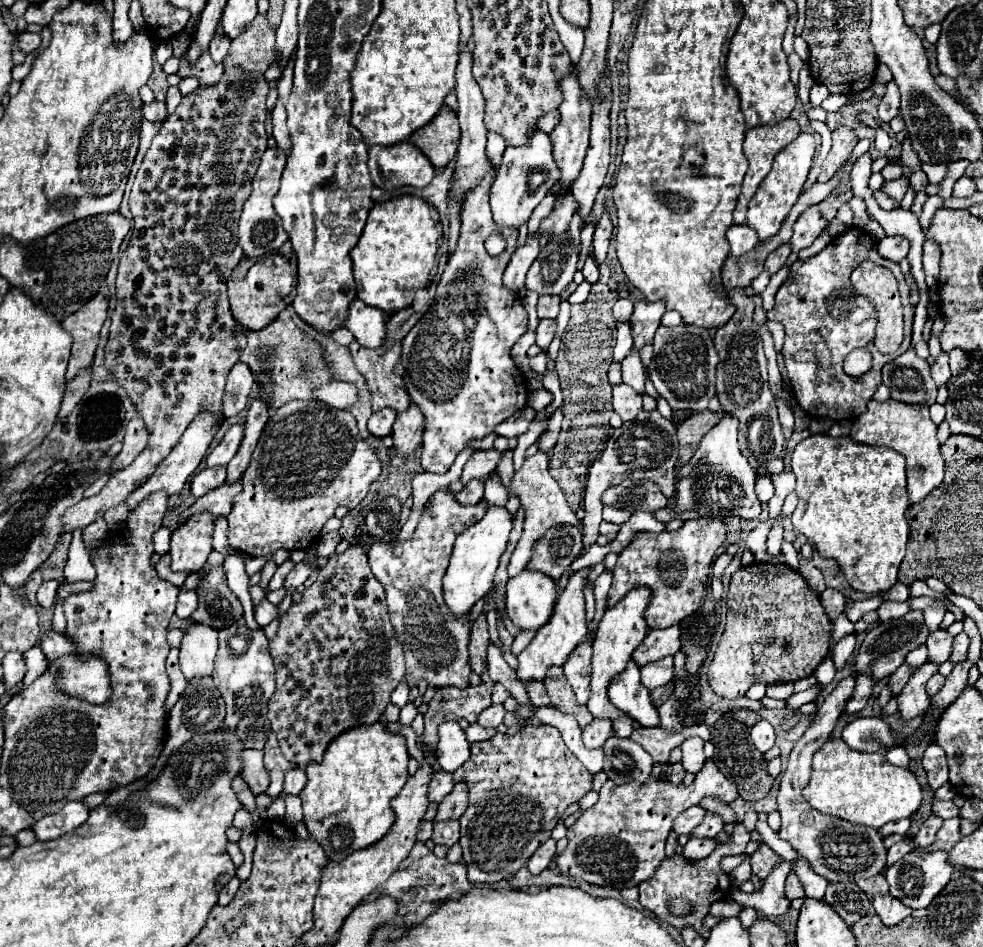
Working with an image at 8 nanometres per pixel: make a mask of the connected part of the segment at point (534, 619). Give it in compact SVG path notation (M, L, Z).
M524 570L506 586L508 614L520 630L540 630L550 620L556 598L554 580L542 572Z

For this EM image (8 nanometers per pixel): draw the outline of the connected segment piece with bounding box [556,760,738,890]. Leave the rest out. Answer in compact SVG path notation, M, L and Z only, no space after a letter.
M708 760L696 774L690 786L674 786L664 778L652 778L644 784L628 782L614 784L608 780L600 790L600 800L582 812L582 816L568 828L568 846L556 858L556 866L564 876L582 878L598 886L614 886L618 890L638 886L648 880L660 862L666 858L664 842L672 832L672 822L686 808L698 804L704 796L718 796L726 804L738 798L736 786Z

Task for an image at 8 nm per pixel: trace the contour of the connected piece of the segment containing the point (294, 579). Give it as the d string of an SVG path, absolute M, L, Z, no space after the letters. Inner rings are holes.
M300 562L300 564L296 564L294 566L294 570L286 576L286 582L284 582L284 588L298 588L298 586L302 586L306 580L308 580L308 576L312 574L312 566L308 564L308 562Z

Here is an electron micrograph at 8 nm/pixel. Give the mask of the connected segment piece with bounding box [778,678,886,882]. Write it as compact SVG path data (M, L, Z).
M844 678L838 688L824 698L822 706L816 710L812 724L804 732L804 736L796 742L794 750L788 756L788 766L784 770L780 790L778 790L778 810L782 814L782 828L778 836L782 840L788 840L792 848L810 864L810 868L824 876L828 882L842 882L842 880L860 880L870 878L882 872L886 864L886 848L882 842L882 836L874 828L864 828L858 824L848 824L846 820L824 816L822 812L816 812L802 796L802 788L808 782L810 770L812 770L812 756L820 746L824 746L830 738L830 732L834 730L834 724L838 716L844 710L844 704L848 702L848 696L852 696L854 678Z

